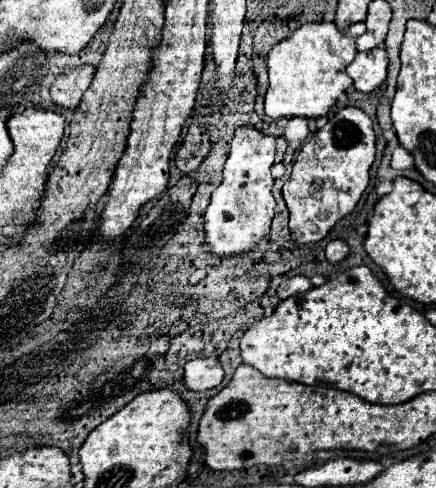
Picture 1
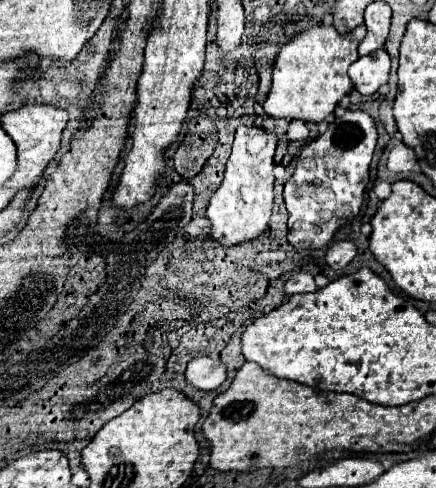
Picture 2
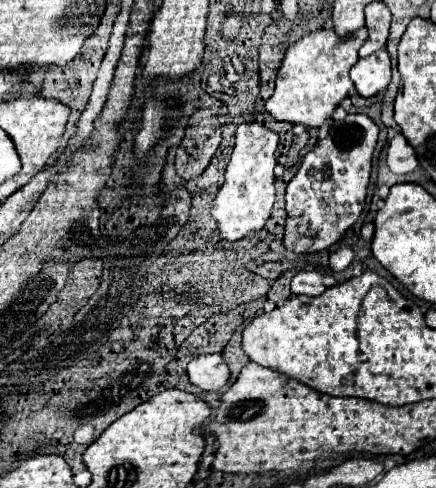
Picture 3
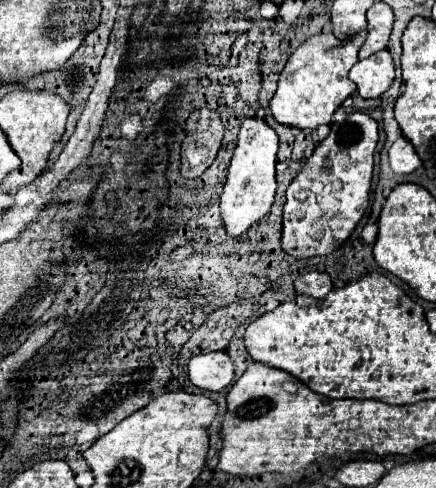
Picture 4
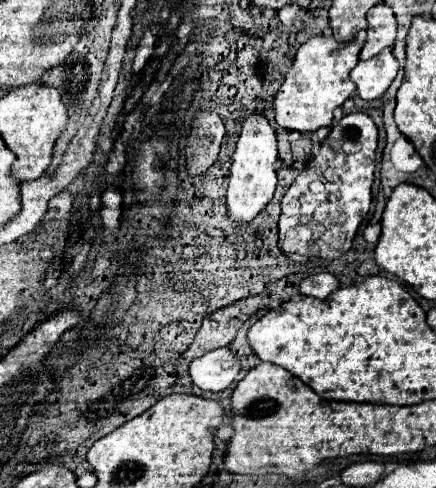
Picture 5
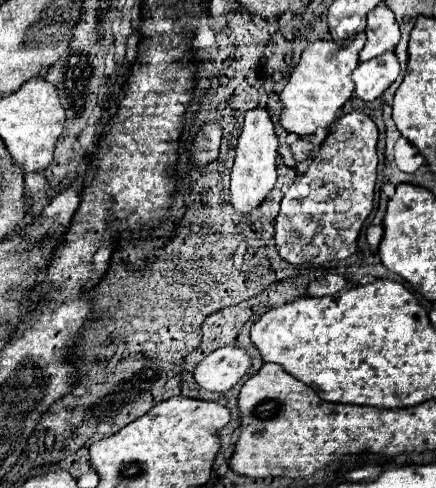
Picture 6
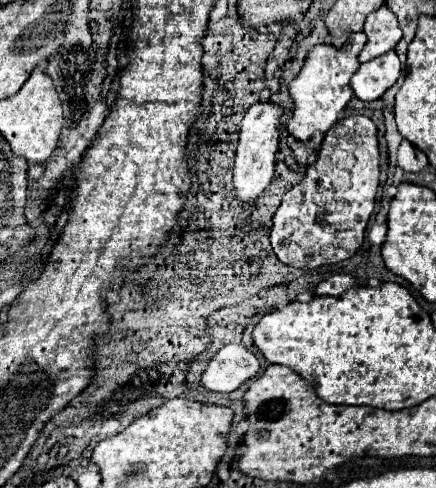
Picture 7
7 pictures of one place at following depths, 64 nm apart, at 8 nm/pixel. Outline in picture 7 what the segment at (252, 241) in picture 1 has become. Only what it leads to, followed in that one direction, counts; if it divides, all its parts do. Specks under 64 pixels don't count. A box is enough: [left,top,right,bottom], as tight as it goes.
[234,102,282,204]

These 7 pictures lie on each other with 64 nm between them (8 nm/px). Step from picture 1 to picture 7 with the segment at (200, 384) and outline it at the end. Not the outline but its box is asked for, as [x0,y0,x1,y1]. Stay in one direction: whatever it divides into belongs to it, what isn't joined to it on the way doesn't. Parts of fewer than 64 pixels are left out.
[200,344,260,392]

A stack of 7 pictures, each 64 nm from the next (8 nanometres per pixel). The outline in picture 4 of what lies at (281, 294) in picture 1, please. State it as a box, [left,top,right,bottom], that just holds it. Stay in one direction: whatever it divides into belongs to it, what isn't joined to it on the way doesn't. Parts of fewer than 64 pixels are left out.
[294,272,332,298]

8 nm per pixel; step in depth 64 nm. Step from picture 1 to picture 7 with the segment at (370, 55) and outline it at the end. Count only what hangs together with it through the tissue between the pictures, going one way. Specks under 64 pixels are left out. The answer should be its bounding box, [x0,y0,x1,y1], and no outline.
[350,50,400,102]

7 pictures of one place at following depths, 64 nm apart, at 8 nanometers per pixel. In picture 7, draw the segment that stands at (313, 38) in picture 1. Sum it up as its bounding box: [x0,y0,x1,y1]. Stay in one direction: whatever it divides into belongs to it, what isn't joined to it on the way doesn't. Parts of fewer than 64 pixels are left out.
[286,32,366,142]

